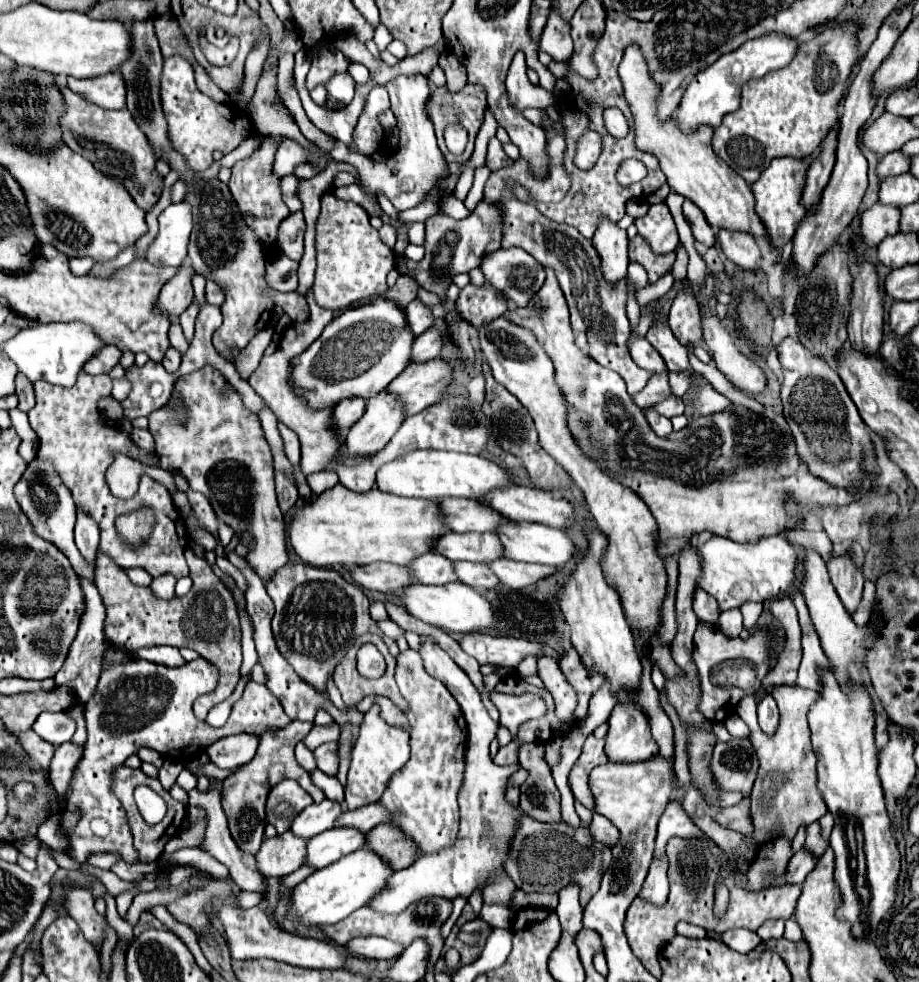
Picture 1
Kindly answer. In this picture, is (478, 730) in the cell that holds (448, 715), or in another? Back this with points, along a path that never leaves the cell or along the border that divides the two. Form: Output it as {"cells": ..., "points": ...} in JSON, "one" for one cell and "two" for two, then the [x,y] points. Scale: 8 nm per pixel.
{"cells":"two","points":[[434,679],[440,680],[447,687],[447,690],[449,690],[460,706],[465,722],[467,722],[468,742],[465,752],[465,768]]}

